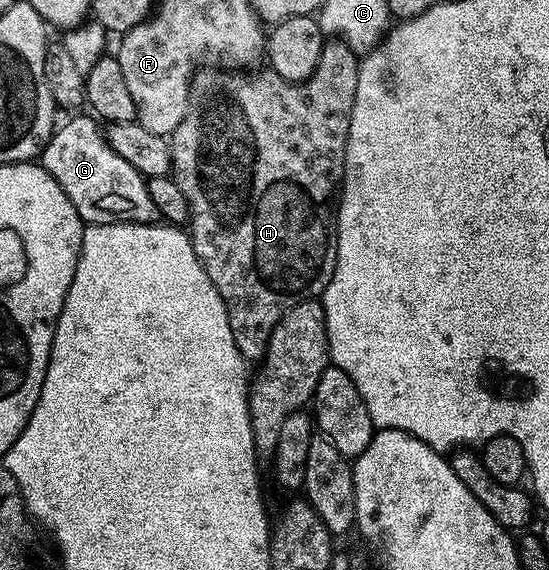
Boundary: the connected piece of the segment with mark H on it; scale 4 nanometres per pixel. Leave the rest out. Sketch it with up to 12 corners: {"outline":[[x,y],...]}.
{"outline":[[358,55],[198,70],[187,234],[246,361],[320,296]]}

